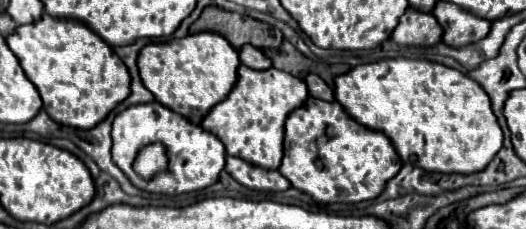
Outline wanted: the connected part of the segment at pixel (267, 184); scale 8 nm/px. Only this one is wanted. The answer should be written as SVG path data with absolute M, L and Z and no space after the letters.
M226 157L224 167L240 185L256 191L286 191L290 187L288 179L284 179L278 171L268 171L256 165L246 163L238 157Z

